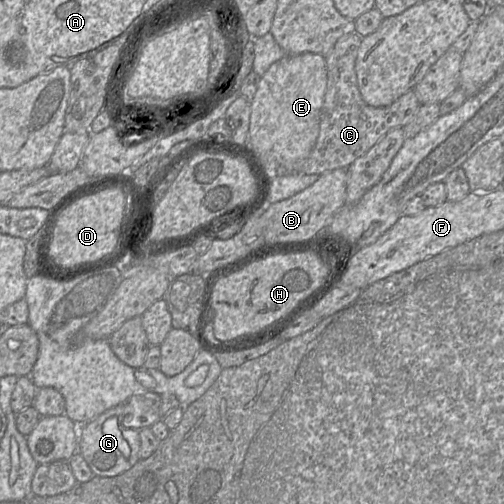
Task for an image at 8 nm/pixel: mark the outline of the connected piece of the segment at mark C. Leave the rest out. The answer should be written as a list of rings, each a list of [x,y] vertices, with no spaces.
[[[352,32],[340,37],[326,55],[327,85],[322,107],[320,132],[309,157],[292,170],[294,173],[322,174],[337,168],[347,168],[364,155],[389,130],[407,125],[421,103],[412,89],[386,107],[372,107],[365,103],[358,89],[355,70],[362,37]]]

